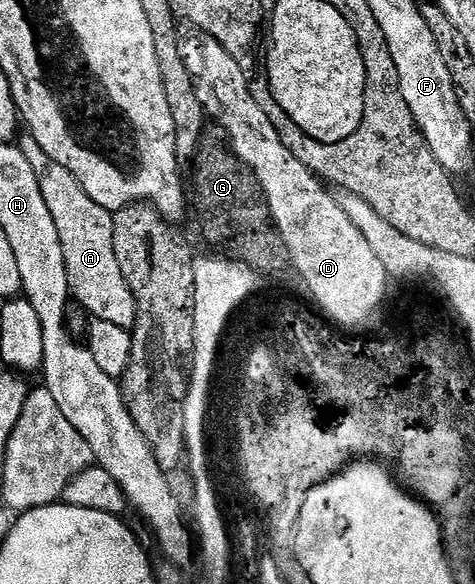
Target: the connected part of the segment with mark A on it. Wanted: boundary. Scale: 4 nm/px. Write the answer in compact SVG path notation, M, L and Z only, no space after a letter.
M21 133L18 145L26 160L30 160L30 168L34 168L34 176L38 176L38 188L42 188L42 200L46 200L46 208L50 208L50 216L54 216L54 228L58 228L58 240L66 260L71 297L75 301L77 298L81 302L77 303L92 318L120 322L128 282L122 276L122 268L118 268L118 256L114 256L113 211L94 204L78 180L74 180L74 176L70 176L62 164L54 164L54 160L50 160L50 156L38 148L38 140L34 140L31 134Z

